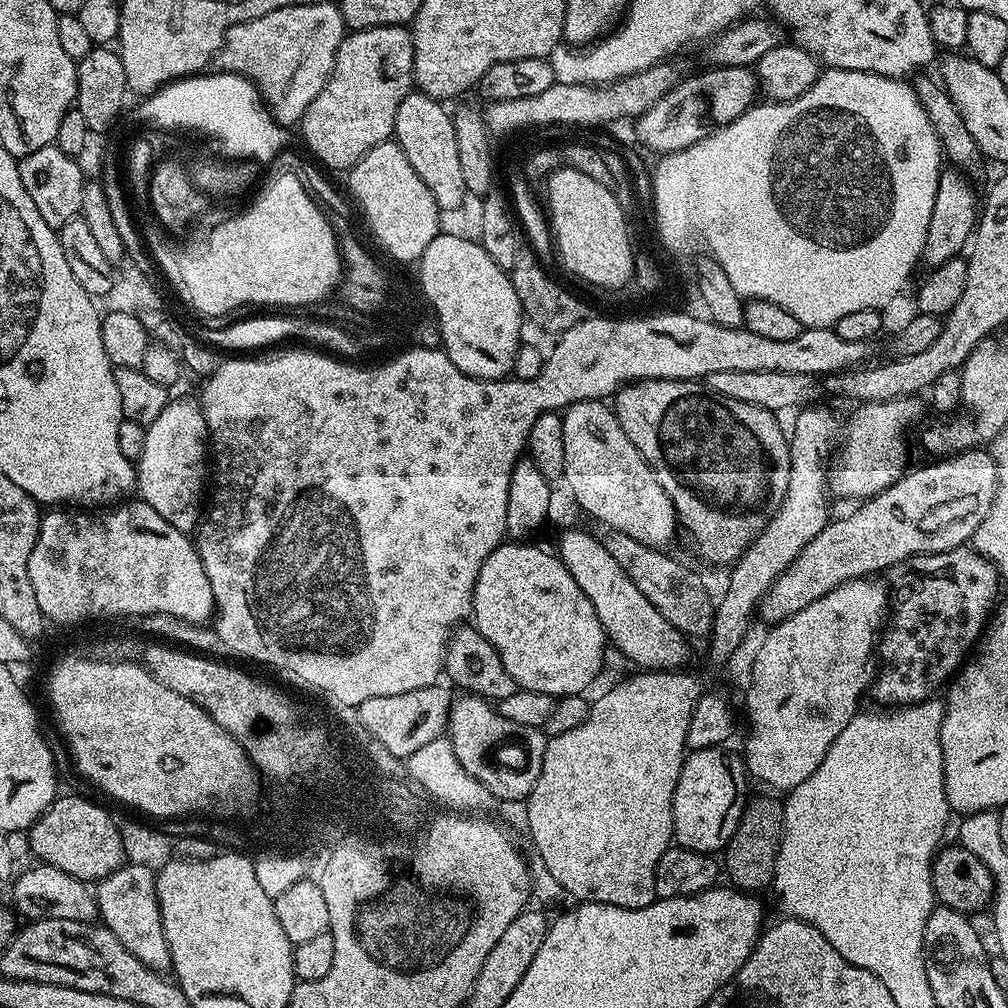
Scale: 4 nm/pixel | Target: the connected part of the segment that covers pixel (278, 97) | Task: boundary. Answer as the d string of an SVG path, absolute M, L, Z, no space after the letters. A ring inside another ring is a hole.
M298 2L294 6L282 6L282 10L262 14L262 18L250 18L250 22L230 26L230 30L226 30L220 51L214 57L214 64L221 73L232 73L249 80L260 92L277 123L296 126L306 114L306 106L310 106L310 102L318 98L318 90L326 86L326 78L330 78L338 46L344 41L345 35L344 19L335 3Z

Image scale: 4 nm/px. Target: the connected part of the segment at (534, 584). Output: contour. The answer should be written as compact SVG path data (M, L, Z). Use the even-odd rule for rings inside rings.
M532 542L499 544L490 558L482 562L482 570L474 586L471 619L482 638L486 638L486 642L498 650L502 666L521 689L557 698L584 694L601 675L606 637L602 622L598 622L598 614L594 614L594 606L590 606L590 598L586 598L578 582L570 578L570 570L566 570L559 555L552 553L551 556L535 548Z

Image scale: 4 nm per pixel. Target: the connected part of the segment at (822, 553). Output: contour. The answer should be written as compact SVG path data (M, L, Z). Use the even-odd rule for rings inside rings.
M983 447L972 448L969 452L957 452L954 456L936 458L931 462L933 464L924 464L921 468L913 467L905 471L890 487L863 501L857 507L860 509L846 518L829 521L822 533L803 548L795 563L772 583L760 602L759 619L762 618L766 624L780 623L848 580L863 579L875 575L878 570L887 571L893 565L909 560L911 556L929 556L965 547L986 518L986 514L990 513L998 486L998 466L994 466L994 458Z

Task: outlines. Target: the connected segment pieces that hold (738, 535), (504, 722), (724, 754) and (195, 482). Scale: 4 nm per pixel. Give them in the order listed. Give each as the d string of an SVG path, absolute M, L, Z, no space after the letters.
M637 380L629 382L615 393L614 411L616 420L622 426L626 438L634 442L634 446L642 453L645 460L652 468L652 473L656 475L656 481L666 490L666 498L676 511L676 518L681 529L684 528L692 535L694 543L700 547L700 556L704 560L709 560L712 564L725 564L731 566L743 556L744 551L749 548L758 537L764 533L764 527L771 520L772 515L782 506L786 498L786 490L790 486L790 450L788 449L789 437L780 429L780 424L773 413L765 408L750 406L750 402L738 402L734 398L719 396L716 392L710 392L703 387L699 388L696 380Z
M460 694L452 701L452 707L449 710L448 716L448 731L446 739L452 743L454 754L462 754L462 752L472 752L474 760L480 762L480 766L476 764L476 772L480 774L482 768L486 770L496 770L495 759L490 758L490 754L499 746L503 740L508 740L511 736L518 736L518 744L520 748L530 742L530 778L534 772L542 770L542 758L544 751L548 745L545 733L538 728L530 726L518 726L518 722L510 722L510 718L502 718L502 714L489 701L482 696L473 696L471 694Z
M728 746L697 748L685 755L672 807L672 830L679 847L709 854L727 848L744 813L750 785L743 759L730 749Z
M169 399L167 406L154 418L152 424L146 428L146 446L142 450L138 467L136 468L136 483L138 485L139 499L149 504L170 526L180 532L191 533L202 519L202 504L200 499L204 496L204 475L210 472L210 441L206 418L202 414L199 403L192 400Z

